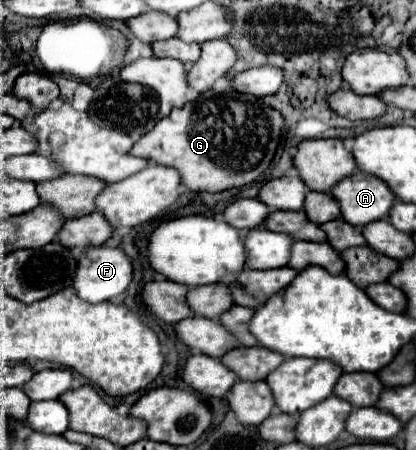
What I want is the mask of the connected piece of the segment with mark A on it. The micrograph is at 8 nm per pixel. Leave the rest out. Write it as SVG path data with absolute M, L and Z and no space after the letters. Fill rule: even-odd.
M363 172L339 180L339 184L331 188L331 196L335 196L343 220L355 226L385 218L395 200L393 192L383 186L377 176Z

